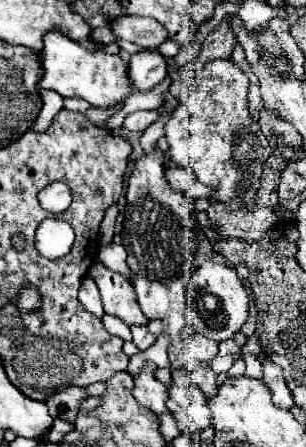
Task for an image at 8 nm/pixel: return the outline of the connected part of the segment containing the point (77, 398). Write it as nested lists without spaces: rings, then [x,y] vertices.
[[[66,388],[64,392],[52,396],[46,404],[48,404],[48,410],[50,410],[50,416],[52,418],[58,418],[58,416],[64,416],[68,418],[70,422],[74,422],[74,416],[80,408],[80,404],[88,398],[86,390],[84,388]]]

